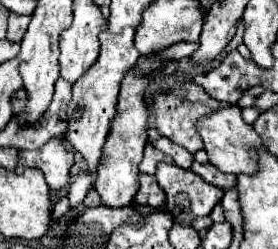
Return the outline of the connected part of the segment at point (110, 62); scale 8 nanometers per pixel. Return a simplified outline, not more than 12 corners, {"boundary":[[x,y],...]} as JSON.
{"boundary":[[134,28],[100,32],[76,80],[64,138],[94,170],[138,60]]}

